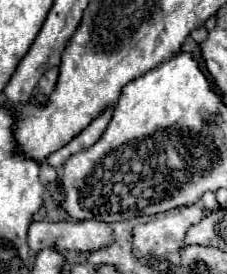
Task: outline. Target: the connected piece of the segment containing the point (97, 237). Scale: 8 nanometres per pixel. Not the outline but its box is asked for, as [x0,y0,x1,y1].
[29,222,113,252]

